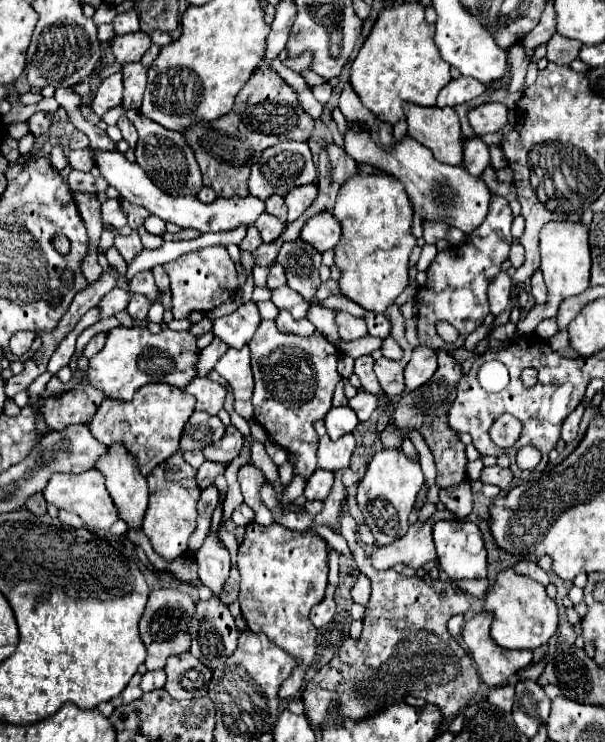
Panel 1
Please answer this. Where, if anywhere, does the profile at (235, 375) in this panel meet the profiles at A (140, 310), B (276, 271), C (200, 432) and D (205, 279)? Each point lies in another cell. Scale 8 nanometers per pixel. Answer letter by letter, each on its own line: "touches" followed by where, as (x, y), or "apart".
A: apart
B: apart
C: apart
D: apart

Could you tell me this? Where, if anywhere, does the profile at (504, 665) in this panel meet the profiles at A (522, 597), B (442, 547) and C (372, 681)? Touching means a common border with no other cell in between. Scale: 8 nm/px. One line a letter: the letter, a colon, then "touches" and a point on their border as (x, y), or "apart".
A: touches (495, 641)
B: apart
C: touches (474, 664)

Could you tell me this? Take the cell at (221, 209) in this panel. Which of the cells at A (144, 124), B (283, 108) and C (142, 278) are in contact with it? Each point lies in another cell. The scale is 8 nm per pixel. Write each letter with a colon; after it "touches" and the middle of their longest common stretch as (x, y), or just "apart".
A: touches (158, 186)
B: touches (232, 196)
C: apart

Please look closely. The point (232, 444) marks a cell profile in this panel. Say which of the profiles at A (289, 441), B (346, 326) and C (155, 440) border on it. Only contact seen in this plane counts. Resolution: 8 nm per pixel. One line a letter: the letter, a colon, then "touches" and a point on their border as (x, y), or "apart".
A: apart
B: apart
C: apart

